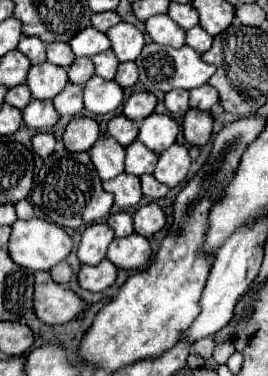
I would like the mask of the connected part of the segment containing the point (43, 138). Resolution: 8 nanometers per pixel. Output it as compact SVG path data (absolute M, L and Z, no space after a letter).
M40 132L32 138L32 146L34 146L34 152L40 156L40 158L48 158L52 152L54 152L54 146L56 146L56 138L48 132Z

